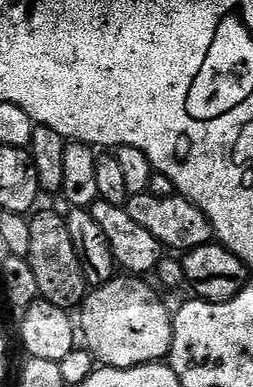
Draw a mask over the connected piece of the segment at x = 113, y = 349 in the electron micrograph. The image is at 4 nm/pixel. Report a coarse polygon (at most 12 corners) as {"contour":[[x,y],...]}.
{"contour":[[138,276],[87,293],[80,334],[103,367],[169,355],[172,310]]}

